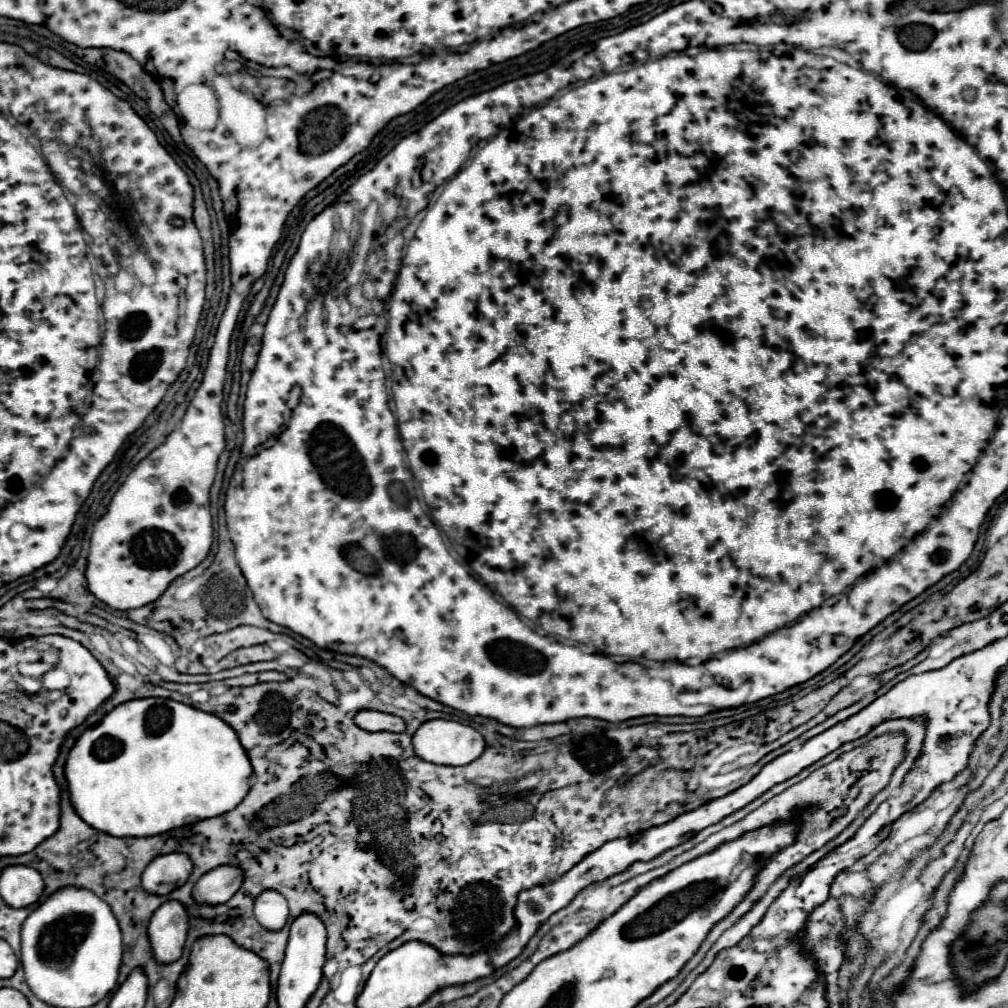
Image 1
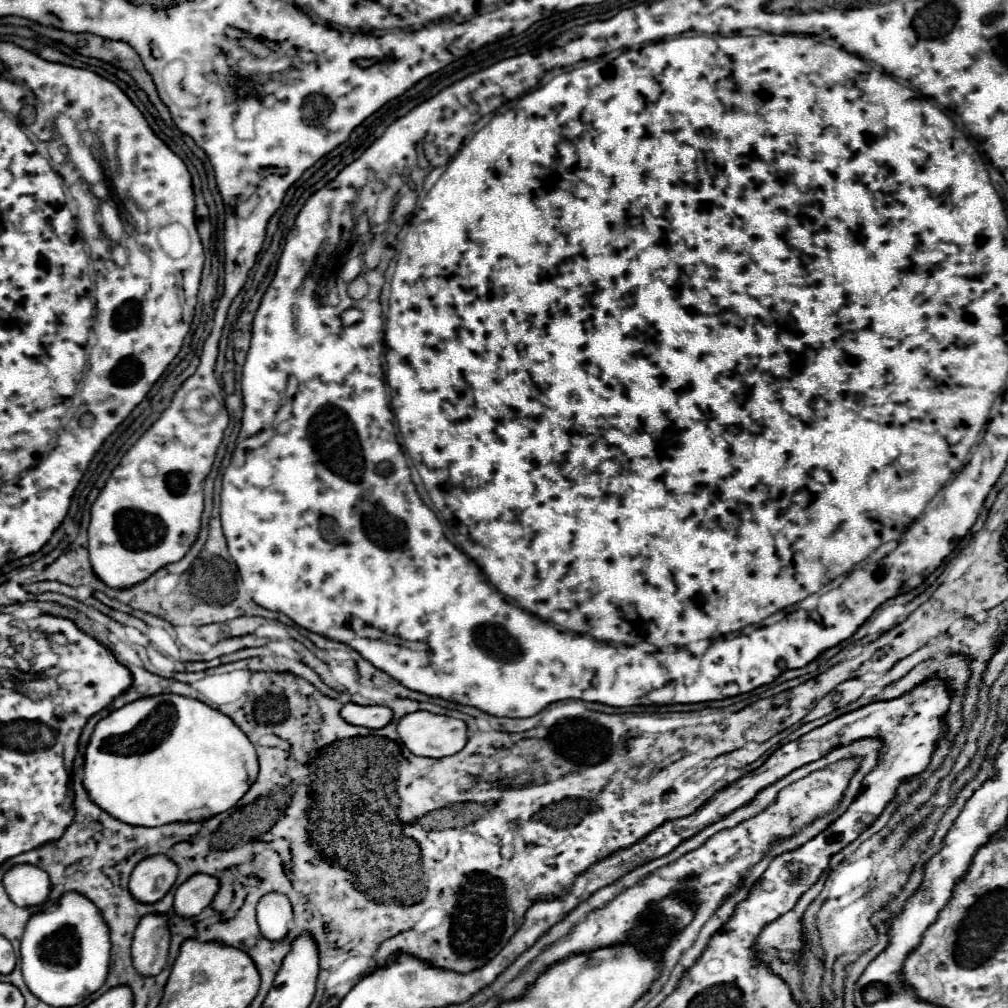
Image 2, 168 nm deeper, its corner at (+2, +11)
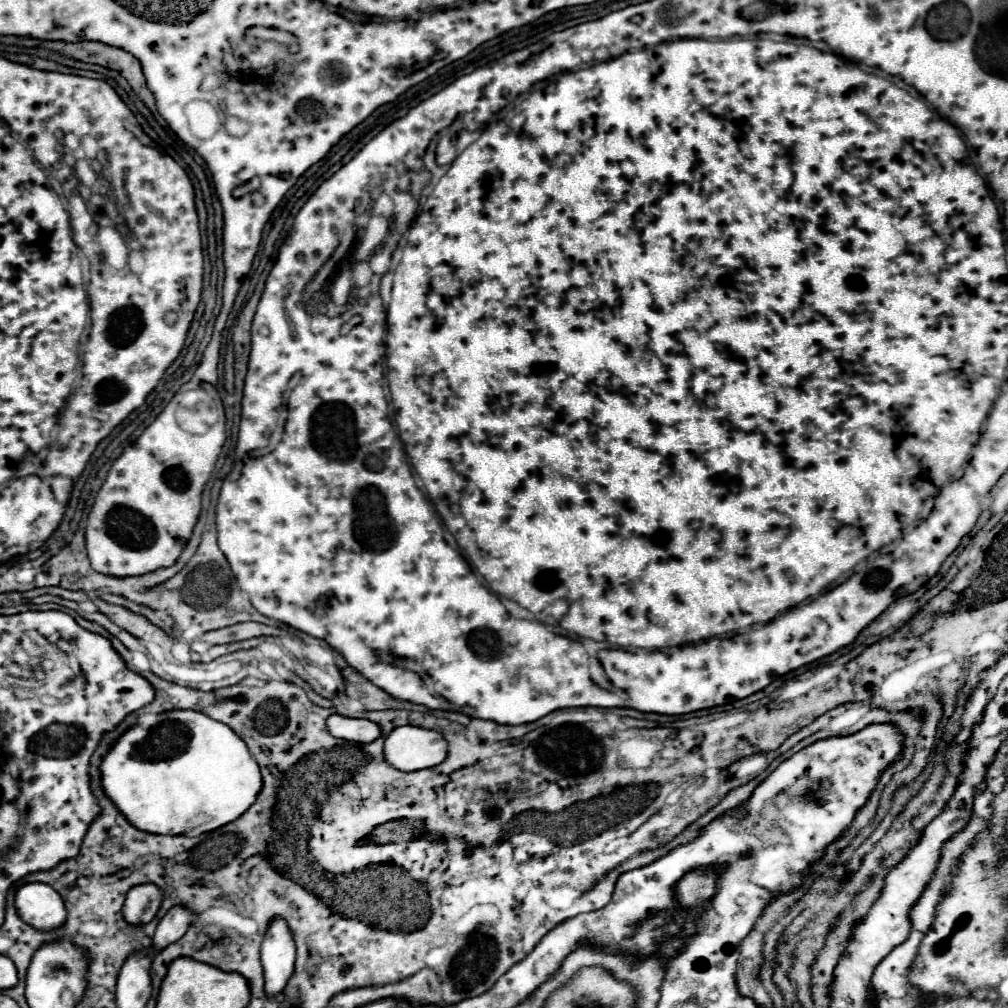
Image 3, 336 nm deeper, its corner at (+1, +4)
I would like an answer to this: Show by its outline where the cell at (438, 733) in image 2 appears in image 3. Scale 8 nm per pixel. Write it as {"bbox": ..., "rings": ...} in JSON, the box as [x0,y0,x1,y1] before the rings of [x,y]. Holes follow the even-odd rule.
{"bbox":[384,727,448,771],"rings":[[[396,727],[384,739],[384,759],[398,771],[418,771],[440,765],[448,755],[448,743],[438,731],[422,727]]]}

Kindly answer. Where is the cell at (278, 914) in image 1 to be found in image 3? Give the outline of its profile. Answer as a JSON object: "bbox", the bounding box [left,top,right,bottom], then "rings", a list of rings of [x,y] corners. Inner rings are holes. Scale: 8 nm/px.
{"bbox":[262,919,296,997],"rings":[[[276,919],[270,923],[262,941],[262,969],[266,997],[280,995],[294,971],[296,945],[286,921]]]}

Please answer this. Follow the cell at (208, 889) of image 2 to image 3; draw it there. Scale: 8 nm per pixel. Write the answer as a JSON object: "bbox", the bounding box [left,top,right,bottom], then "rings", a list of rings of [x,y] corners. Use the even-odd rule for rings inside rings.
{"bbox":[148,907,192,955],"rings":[[[172,907],[162,919],[160,925],[152,937],[152,947],[148,949],[148,955],[156,955],[158,951],[166,949],[168,945],[176,943],[178,939],[182,939],[182,935],[188,931],[192,923],[192,913],[186,907]]]}

